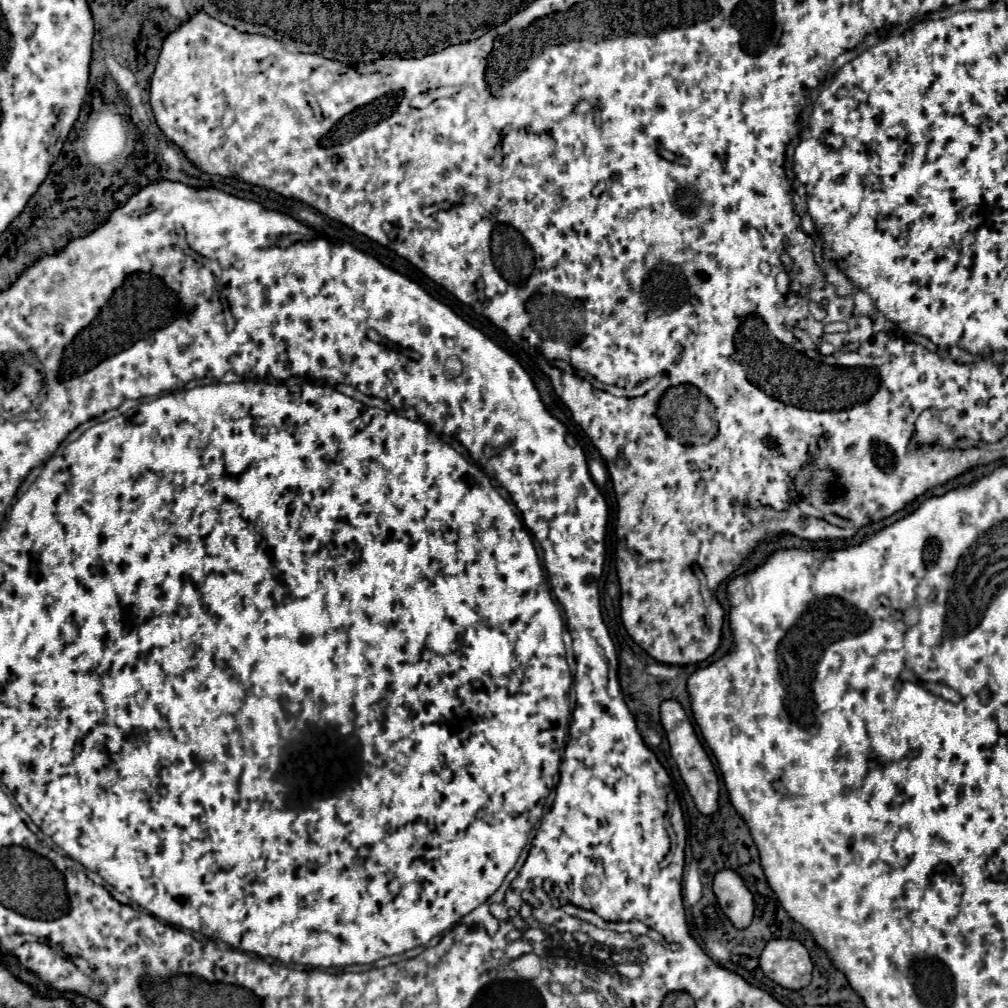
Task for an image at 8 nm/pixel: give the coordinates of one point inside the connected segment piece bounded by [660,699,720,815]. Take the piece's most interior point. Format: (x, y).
(696, 771)

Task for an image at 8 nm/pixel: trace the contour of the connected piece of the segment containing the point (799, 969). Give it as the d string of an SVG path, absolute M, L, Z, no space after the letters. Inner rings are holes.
M794 939L768 941L760 953L760 969L780 987L800 991L810 983L812 961L806 947Z

